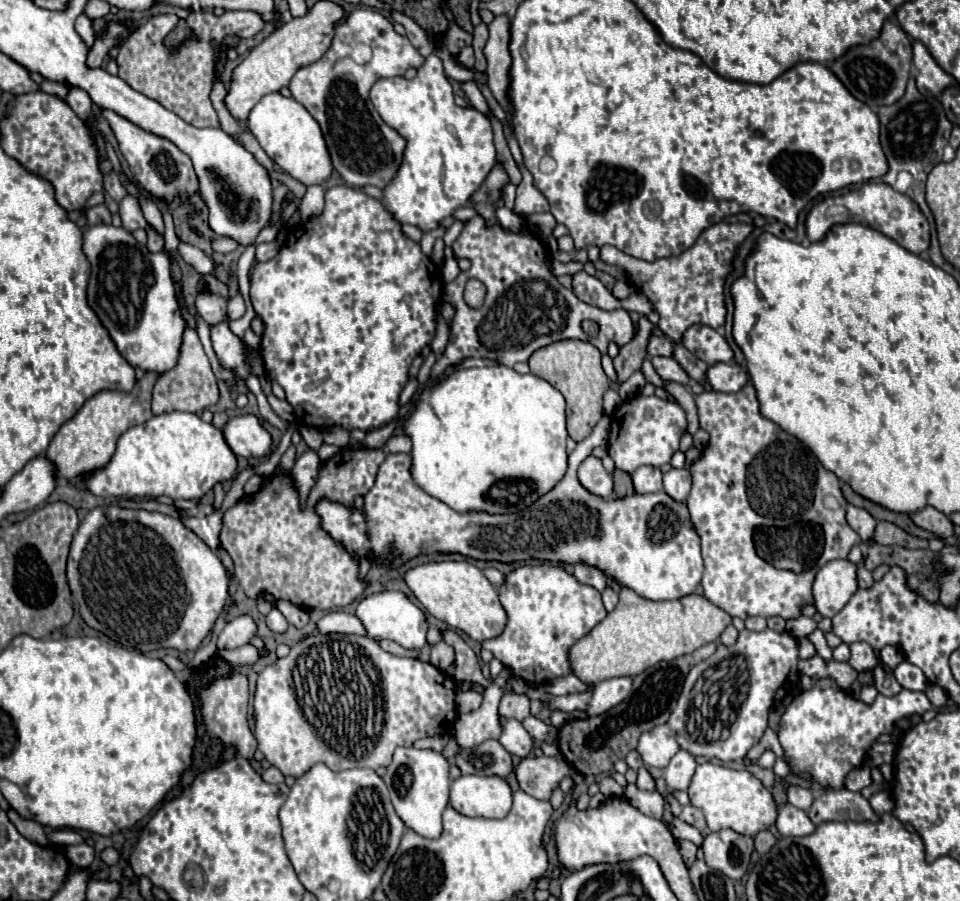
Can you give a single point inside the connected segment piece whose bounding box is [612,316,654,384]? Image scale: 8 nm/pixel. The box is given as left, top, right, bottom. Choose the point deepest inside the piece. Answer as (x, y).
(629, 359)

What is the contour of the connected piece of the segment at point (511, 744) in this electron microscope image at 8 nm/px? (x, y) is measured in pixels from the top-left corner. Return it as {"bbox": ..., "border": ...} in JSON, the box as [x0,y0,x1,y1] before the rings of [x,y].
{"bbox":[498,718,534,756],"border":[[[508,718],[502,722],[502,734],[498,742],[514,756],[528,756],[534,746],[532,736],[526,732],[522,722],[516,718]]]}

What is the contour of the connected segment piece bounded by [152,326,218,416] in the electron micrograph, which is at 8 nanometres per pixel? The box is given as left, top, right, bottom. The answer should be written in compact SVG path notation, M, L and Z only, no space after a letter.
M186 326L184 328L184 336L182 336L182 348L180 348L180 358L178 364L164 372L156 386L154 386L154 398L152 398L152 414L166 414L166 412L194 412L200 414L204 408L212 406L218 402L218 384L216 384L216 376L212 374L208 356L204 354L204 348L200 344L200 338L196 334L196 328Z

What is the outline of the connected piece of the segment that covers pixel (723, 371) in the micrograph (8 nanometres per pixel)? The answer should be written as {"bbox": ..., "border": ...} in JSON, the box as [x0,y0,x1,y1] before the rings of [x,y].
{"bbox":[706,364,748,392],"border":[[[714,364],[706,370],[706,382],[716,392],[738,392],[746,382],[748,374],[738,364]]]}

